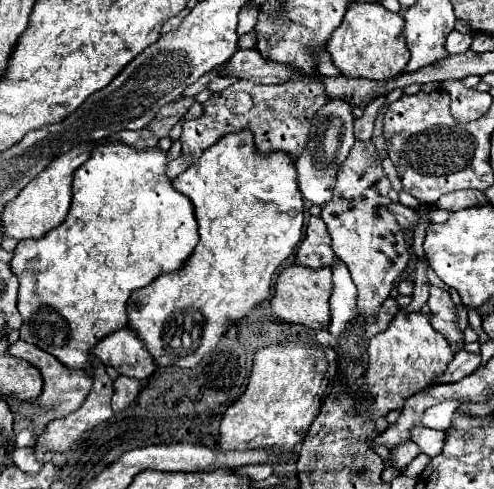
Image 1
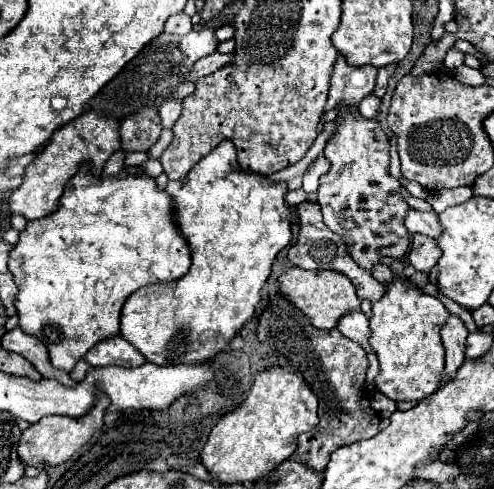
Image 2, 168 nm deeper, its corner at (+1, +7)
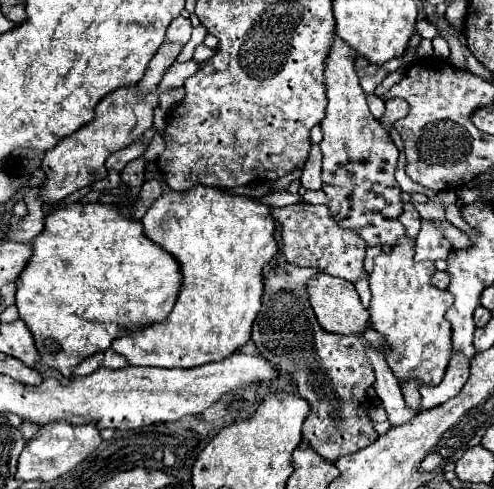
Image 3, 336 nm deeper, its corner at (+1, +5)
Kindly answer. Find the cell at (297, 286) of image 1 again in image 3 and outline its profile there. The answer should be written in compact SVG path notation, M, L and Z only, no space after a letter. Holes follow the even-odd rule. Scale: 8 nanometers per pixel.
M319 272L307 282L307 292L309 292L309 302L315 310L317 320L327 332L343 334L343 336L349 336L349 334L361 336L363 334L363 330L367 328L367 322L369 322L369 310L363 308L353 282L345 282L343 278L335 278L335 276Z

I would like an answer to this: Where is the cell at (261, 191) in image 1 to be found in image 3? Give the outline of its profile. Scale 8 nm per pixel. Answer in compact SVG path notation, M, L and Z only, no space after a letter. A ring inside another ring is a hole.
M197 184L195 188L191 188L191 190L187 190L187 192L173 192L173 190L165 188L165 194L159 196L159 198L153 202L153 206L147 210L147 214L141 218L141 224L143 224L143 232L149 236L149 240L153 240L157 246L165 248L165 250L179 262L181 276L183 276L183 284L181 284L181 290L179 290L179 298L177 298L177 302L175 302L175 308L171 310L171 314L167 316L165 322L153 324L153 326L141 328L141 330L135 332L135 334L117 338L117 340L113 340L111 348L113 348L117 354L121 354L131 366L195 368L195 366L201 366L201 364L207 364L207 362L219 362L219 360L231 356L233 352L237 352L241 346L245 346L247 340L251 338L251 324L253 324L253 320L255 320L255 316L257 316L257 312L259 312L259 306L261 306L263 268L269 264L269 260L271 260L271 258L275 256L275 252L277 252L277 242L275 242L275 238L273 238L273 234L275 234L275 220L271 218L271 208L265 206L265 204L259 204L257 200L245 198L245 196L229 196L229 194L223 192L223 190Z

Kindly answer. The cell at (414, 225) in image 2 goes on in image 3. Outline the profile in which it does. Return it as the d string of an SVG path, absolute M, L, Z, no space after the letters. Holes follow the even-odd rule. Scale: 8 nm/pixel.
M435 222L435 224L439 224L441 228L443 228L443 234L445 234L445 238L453 244L453 248L457 248L457 250L467 250L467 246L471 244L471 240L463 234L463 232L459 232L453 224L449 224L449 222Z

